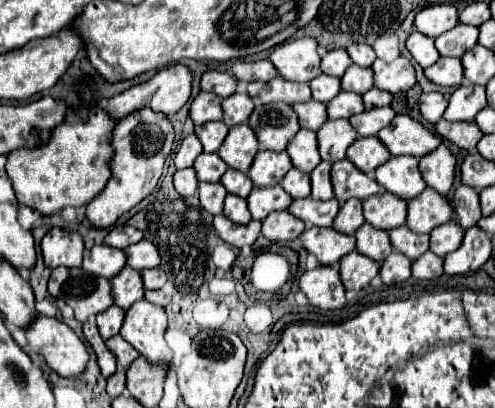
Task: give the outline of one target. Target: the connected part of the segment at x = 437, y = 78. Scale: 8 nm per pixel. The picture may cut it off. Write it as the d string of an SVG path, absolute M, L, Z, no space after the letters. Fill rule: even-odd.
M439 58L433 66L425 68L425 76L437 86L461 86L463 68L459 58Z

